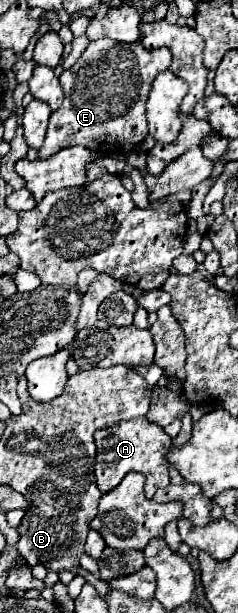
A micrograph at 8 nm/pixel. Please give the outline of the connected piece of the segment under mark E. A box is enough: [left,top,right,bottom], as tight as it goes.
[39,39,171,159]

